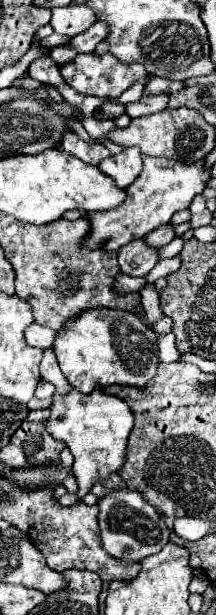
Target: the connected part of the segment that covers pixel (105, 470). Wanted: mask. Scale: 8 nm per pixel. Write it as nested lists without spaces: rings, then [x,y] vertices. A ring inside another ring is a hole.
[[[71,387],[69,393],[53,395],[53,403],[49,405],[51,417],[45,421],[47,431],[63,441],[73,457],[73,475],[77,477],[78,502],[80,502],[91,489],[91,485],[109,473],[121,469],[125,461],[125,445],[127,437],[133,429],[133,413],[125,401],[115,395],[107,395],[103,389],[93,389],[91,393],[81,393],[79,389]]]

